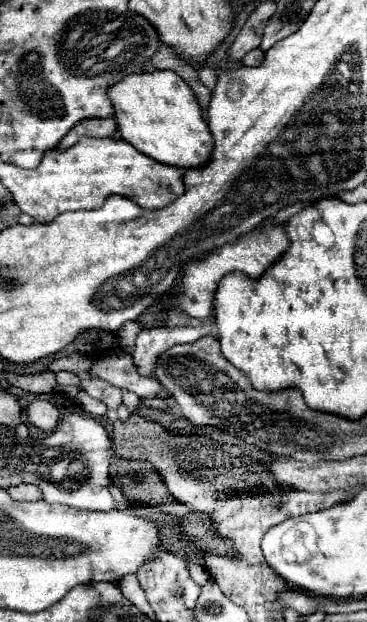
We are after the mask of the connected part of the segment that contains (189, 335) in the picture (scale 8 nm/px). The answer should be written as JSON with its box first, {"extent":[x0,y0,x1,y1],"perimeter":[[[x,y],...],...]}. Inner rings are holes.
{"extent":[134,325,218,375],"perimeter":[[[214,325],[206,327],[154,327],[154,329],[142,329],[136,339],[134,349],[134,363],[138,365],[140,375],[154,375],[154,361],[160,353],[170,349],[172,345],[192,344],[202,335],[214,335],[218,337],[218,331]]]}

